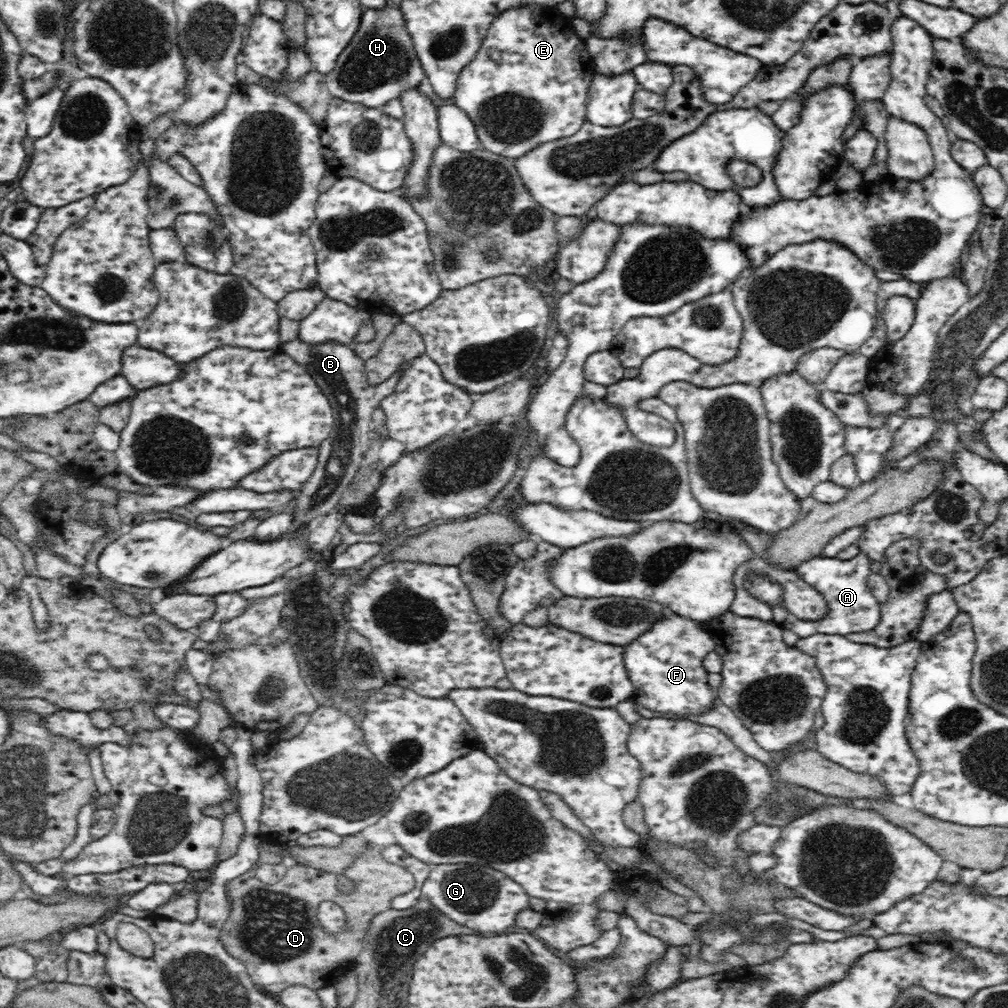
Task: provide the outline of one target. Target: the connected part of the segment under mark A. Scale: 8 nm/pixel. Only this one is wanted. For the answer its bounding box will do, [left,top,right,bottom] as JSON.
[773,553,880,638]

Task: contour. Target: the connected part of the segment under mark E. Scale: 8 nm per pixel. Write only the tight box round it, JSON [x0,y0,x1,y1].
[450,6,594,159]

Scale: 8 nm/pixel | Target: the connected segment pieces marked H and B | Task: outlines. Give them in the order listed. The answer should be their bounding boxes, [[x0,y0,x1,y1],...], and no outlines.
[[326,3,426,108],[279,336,401,532]]

